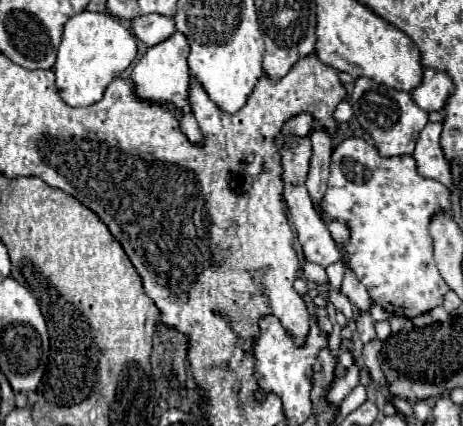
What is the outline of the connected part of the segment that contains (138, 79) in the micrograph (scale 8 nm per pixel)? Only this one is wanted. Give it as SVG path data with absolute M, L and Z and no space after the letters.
M176 31L172 33L166 41L150 47L146 51L146 55L136 63L134 71L132 71L132 81L136 85L136 95L142 99L152 99L152 101L166 101L166 103L174 103L176 107L180 107L184 111L184 115L180 117L180 127L184 131L184 135L192 141L192 143L200 143L202 141L202 133L198 129L196 119L190 113L188 107L188 83L190 83L190 71L188 71L188 53L190 53L190 45L186 41L186 37Z

